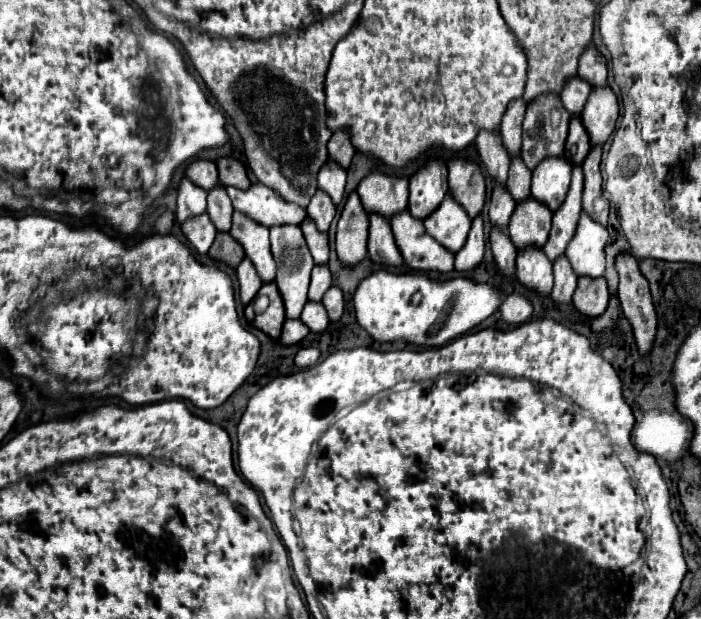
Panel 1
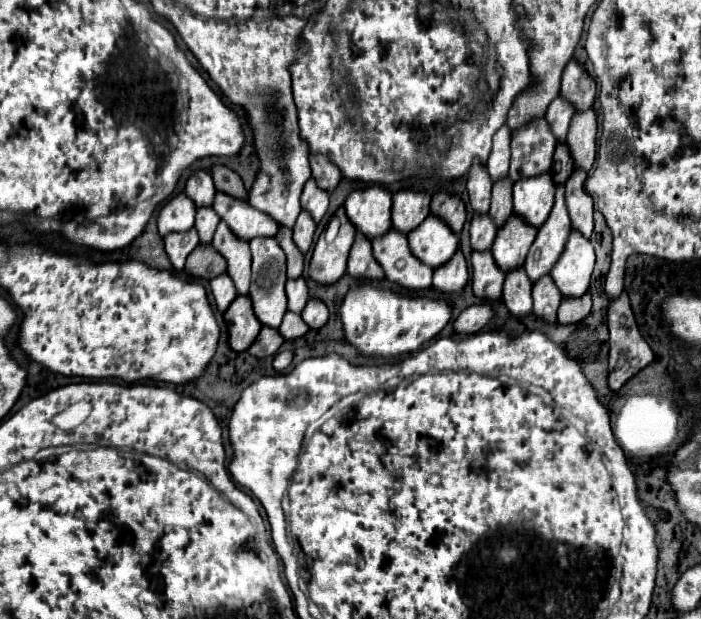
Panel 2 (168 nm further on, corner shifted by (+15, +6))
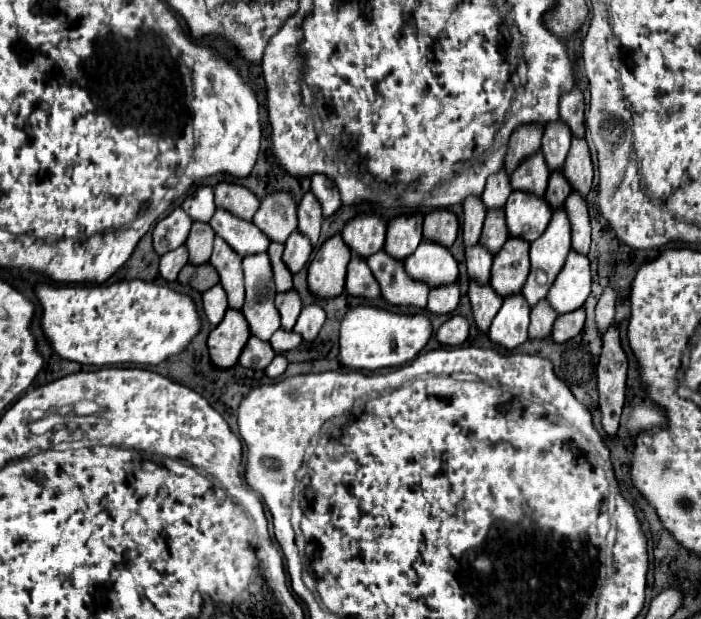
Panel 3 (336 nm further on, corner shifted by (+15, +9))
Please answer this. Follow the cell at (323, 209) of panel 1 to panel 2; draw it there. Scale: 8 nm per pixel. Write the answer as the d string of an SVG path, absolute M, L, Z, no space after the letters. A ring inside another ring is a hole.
M301 210L295 226L293 226L293 240L295 244L307 252L311 242L313 242L313 234L315 234L316 224L311 220L311 214L307 214L307 210Z

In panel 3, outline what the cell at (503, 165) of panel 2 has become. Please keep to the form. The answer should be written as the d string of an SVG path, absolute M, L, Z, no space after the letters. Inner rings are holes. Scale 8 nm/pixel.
M505 169L497 175L491 175L489 181L487 181L487 187L481 195L481 201L485 205L487 211L493 211L493 209L503 209L505 207L505 201L507 197L511 195L511 185L509 185L509 179L505 175Z

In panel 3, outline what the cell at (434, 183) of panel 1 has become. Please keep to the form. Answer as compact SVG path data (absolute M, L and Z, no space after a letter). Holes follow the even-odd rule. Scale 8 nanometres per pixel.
M421 215L413 217L397 217L387 227L385 253L389 253L397 261L405 261L421 243Z

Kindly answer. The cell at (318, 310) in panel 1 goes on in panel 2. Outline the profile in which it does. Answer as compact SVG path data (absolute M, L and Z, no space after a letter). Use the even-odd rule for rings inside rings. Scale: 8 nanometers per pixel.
M287 312L281 326L279 326L279 332L283 334L285 340L301 338L307 334L307 330L309 330L309 326L303 322L303 318L299 314L293 314L293 312Z

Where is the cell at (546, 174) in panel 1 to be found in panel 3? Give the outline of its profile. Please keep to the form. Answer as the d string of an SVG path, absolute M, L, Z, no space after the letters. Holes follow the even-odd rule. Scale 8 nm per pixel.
M513 191L505 205L505 221L509 237L525 239L531 243L547 229L551 211L545 207L545 199L523 191Z

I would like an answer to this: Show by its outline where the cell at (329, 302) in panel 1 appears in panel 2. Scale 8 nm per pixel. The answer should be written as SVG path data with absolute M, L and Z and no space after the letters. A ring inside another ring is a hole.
M311 298L311 300L305 304L305 308L303 308L303 312L301 312L301 318L307 322L307 326L311 326L313 330L317 330L317 328L321 328L321 326L327 322L329 310L327 310L327 306L323 304L323 300Z

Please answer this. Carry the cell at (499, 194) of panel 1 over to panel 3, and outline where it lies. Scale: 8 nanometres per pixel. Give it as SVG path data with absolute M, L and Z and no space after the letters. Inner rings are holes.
M479 243L473 245L473 247L469 247L469 251L465 251L465 263L467 263L467 275L469 275L469 279L475 281L475 283L479 283L479 285L489 283L491 261L493 261L493 257Z

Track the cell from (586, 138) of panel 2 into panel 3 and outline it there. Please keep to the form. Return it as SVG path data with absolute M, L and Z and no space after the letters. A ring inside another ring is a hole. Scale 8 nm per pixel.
M575 139L571 143L571 151L563 165L563 177L569 181L573 191L577 191L581 197L589 195L591 181L593 181L593 165L585 139Z

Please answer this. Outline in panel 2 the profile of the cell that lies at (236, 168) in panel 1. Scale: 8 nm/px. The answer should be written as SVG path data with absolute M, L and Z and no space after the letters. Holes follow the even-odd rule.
M217 164L217 166L211 168L211 176L213 176L215 188L219 192L231 194L235 198L247 198L247 190L243 188L243 182L241 182L239 174L235 174L231 168Z

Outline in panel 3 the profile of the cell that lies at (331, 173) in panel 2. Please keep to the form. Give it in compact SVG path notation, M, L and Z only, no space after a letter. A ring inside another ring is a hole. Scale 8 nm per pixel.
M313 175L311 177L311 193L321 203L323 217L331 217L341 207L339 191L337 191L335 183L331 179L327 179L325 175Z

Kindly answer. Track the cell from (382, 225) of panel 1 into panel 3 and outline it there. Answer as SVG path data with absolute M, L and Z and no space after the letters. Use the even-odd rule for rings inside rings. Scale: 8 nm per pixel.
M353 255L349 269L347 269L347 285L345 285L347 295L353 297L365 297L365 299L377 299L379 297L379 287L377 281L373 279L373 273L369 271L365 259Z

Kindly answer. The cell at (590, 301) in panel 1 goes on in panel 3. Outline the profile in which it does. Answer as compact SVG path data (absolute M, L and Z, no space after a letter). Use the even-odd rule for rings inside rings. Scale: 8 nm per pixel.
M577 309L569 315L557 317L557 321L553 325L553 333L551 333L553 343L567 343L575 335L579 335L581 329L583 329L583 321L585 321L585 311L583 309Z

